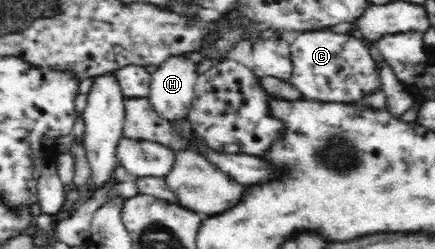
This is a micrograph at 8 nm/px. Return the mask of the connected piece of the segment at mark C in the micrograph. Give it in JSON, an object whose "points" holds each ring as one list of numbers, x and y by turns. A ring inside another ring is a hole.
{"points":[[328,29,301,31,290,44,290,60,292,69,287,82,307,100,361,102,384,89,377,60,361,37]]}

